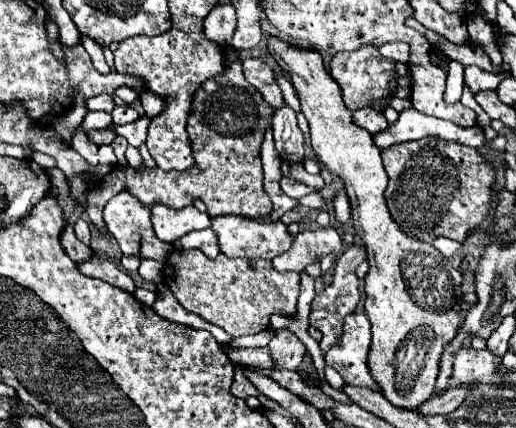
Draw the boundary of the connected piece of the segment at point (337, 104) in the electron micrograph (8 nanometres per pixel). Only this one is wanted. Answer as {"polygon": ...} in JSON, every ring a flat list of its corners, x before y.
{"polygon":[[267,37,267,53,277,61,277,65,289,75,295,93,301,103,301,111,307,117,309,133,311,133,311,145,317,155,317,159,333,173,339,175,345,183,345,191,351,201,351,217,357,235,361,237,367,261,369,261,369,273,365,277,365,315,371,321,371,349,367,357,369,373,375,379,381,395,389,399,391,405,401,409,417,409,421,403,425,403,433,391,435,391,435,379,439,373,439,361,445,345,453,341,461,327,461,315,463,315,463,275,449,263,447,257,443,257,433,245,415,241,407,237,397,223,391,219,387,203,385,203,385,187,387,187,387,173,381,165,379,149,375,147,371,133,353,125,351,111,345,109,341,89,333,81,333,77,323,67,323,57,315,49,303,49,293,47,277,37]]}

